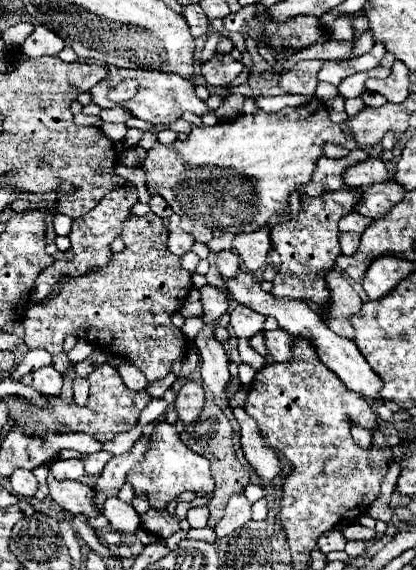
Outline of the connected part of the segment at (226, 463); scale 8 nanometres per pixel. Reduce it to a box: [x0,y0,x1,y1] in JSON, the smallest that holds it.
[180,400,250,527]

